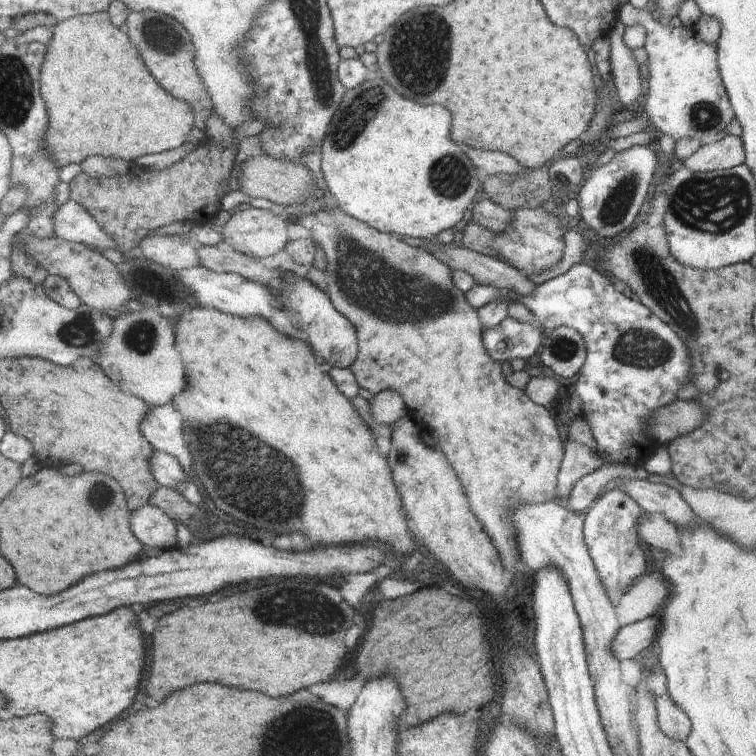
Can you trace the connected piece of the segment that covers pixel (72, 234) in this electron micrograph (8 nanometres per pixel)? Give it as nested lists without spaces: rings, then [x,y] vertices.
[[[70,200],[55,214],[57,237],[101,250],[119,251],[115,240],[77,201]]]

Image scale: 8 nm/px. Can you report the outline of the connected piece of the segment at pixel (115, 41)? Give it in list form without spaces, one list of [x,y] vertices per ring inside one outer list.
[[[95,12],[85,16],[58,21],[54,26],[48,54],[43,68],[43,94],[49,102],[49,130],[45,146],[57,168],[73,162],[83,162],[87,156],[113,156],[134,161],[141,156],[167,152],[185,144],[196,126],[194,108],[172,94],[153,78],[147,70],[139,50],[133,46],[129,36],[112,23],[108,12]]]

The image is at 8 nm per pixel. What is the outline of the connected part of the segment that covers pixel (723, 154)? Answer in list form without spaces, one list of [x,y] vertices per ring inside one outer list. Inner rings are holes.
[[[726,135],[707,145],[700,145],[695,152],[677,163],[693,172],[730,169],[744,164],[744,150],[740,137]]]

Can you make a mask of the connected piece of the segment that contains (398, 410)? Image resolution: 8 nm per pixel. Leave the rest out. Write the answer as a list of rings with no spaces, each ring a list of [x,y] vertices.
[[[383,391],[373,395],[368,400],[371,418],[377,424],[395,424],[403,416],[408,416],[408,408],[403,402],[403,396],[399,392]]]

